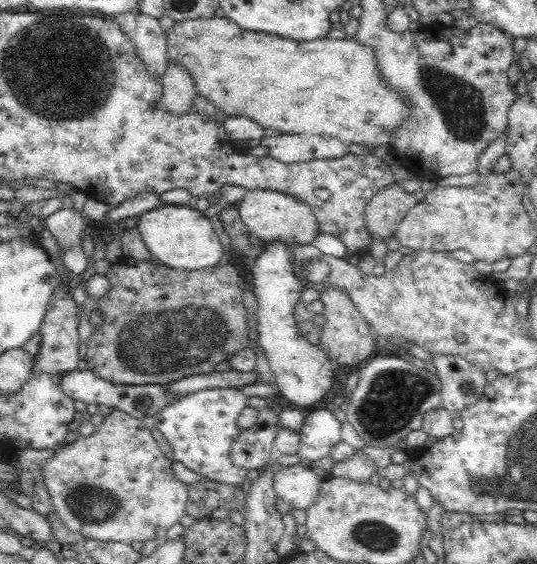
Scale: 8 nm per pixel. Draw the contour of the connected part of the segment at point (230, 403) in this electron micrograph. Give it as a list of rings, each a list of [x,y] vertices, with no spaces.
[[[207,388],[188,393],[163,406],[154,418],[156,428],[172,447],[176,461],[200,473],[203,479],[241,485],[247,477],[247,470],[233,464],[229,451],[233,439],[242,430],[237,423],[245,407],[247,396],[239,388]]]

